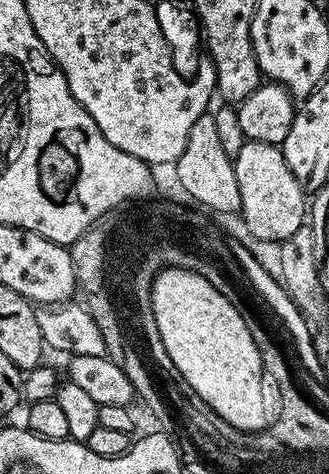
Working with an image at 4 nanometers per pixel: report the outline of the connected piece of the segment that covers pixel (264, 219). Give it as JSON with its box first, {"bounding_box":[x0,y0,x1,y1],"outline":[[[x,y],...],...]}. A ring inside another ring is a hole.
{"bounding_box":[234,141,306,245],"outline":[[[246,141],[234,162],[240,194],[238,215],[244,218],[244,227],[254,238],[276,245],[305,226],[306,192],[290,171],[277,144]]]}

